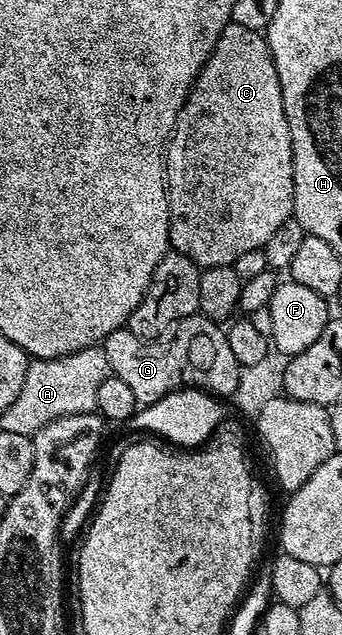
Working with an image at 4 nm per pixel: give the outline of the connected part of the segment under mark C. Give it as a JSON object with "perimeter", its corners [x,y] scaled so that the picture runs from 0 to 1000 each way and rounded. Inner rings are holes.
{"perimeter":[[[670,36],[646,47],[635,72],[558,137],[558,146],[535,162],[529,180],[512,194],[500,222],[488,225],[488,317],[500,339],[500,391],[541,400],[585,425],[596,422],[673,422],[711,400],[754,397],[778,387],[787,375],[822,362],[833,348],[857,340],[857,230],[845,217],[845,192],[833,186],[833,167],[822,154],[822,129],[810,129],[810,110],[798,104],[798,85],[781,71],[772,52],[716,47],[716,41]]]}

